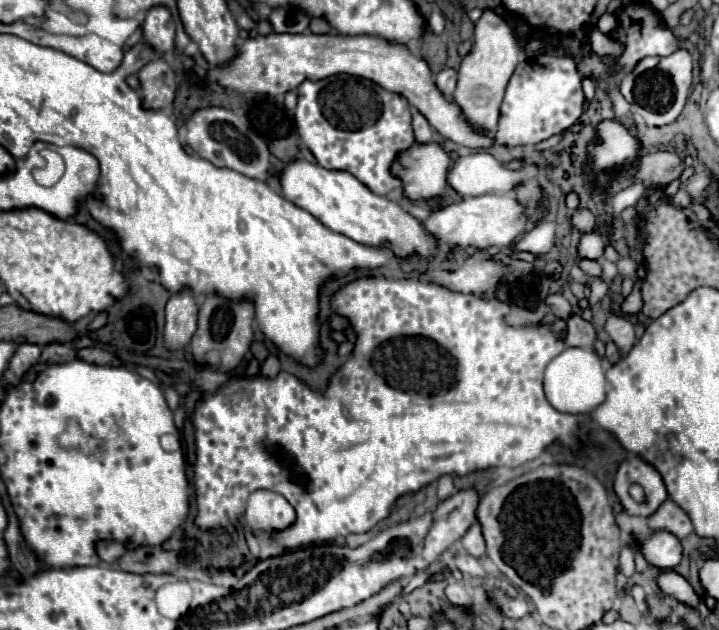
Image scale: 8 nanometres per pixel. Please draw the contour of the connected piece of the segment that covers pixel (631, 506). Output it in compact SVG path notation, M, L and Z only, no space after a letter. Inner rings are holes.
M629 454L627 458L633 458L633 460L623 460L623 464L619 466L617 476L615 476L615 492L627 514L649 518L667 500L665 484L661 480L661 474L649 462L639 460L641 456ZM631 484L643 486L643 490L647 494L647 504L633 502L633 498L629 496Z

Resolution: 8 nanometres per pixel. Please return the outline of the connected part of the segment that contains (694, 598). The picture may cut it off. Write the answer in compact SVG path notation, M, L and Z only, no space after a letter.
M663 570L657 576L657 586L661 588L661 592L677 602L683 602L691 608L697 608L701 596L693 590L693 586L689 584L687 578L683 578L681 574L677 574L675 570Z

